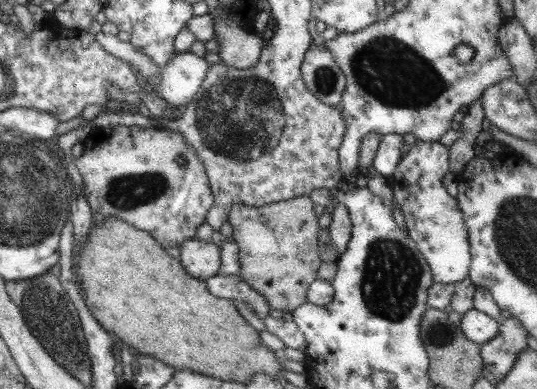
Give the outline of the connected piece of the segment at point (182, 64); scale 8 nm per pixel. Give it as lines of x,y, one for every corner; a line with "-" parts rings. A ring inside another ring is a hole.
100,31
93,34
93,36
95,36
95,40
99,42
106,53
121,59
123,62
131,64
139,75
143,85
150,91
156,91
160,97
167,101
169,108
174,110
180,111
183,107
188,105
191,99
193,99
193,96
199,91
210,68
210,65
204,58
186,52
183,54
176,53
175,57
173,57
163,69
158,69
158,66
155,66
149,57
135,50
129,42
121,41
118,35
107,35
107,33

